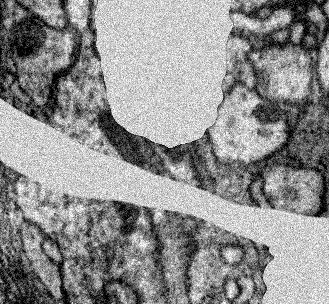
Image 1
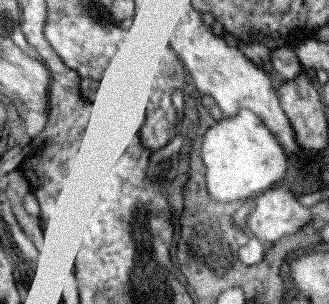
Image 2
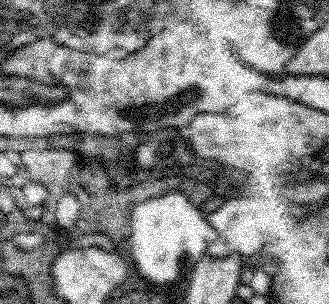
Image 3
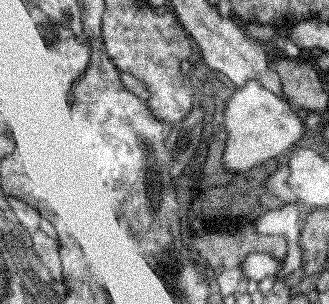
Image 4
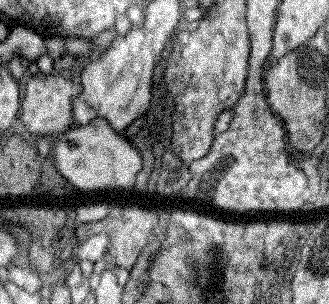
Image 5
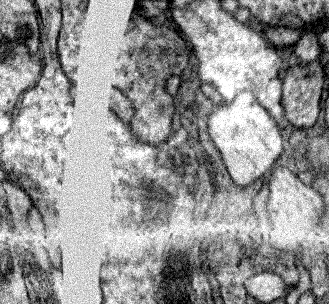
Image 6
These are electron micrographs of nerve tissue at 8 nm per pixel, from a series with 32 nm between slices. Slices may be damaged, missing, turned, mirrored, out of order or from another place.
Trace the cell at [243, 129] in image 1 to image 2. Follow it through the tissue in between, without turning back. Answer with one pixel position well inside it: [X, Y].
[244, 159]

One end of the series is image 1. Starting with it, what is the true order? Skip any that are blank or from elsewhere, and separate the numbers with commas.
1, 3, 5, 4, 6, 2

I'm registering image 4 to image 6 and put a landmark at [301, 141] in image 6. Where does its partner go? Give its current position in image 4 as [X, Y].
[320, 124]

